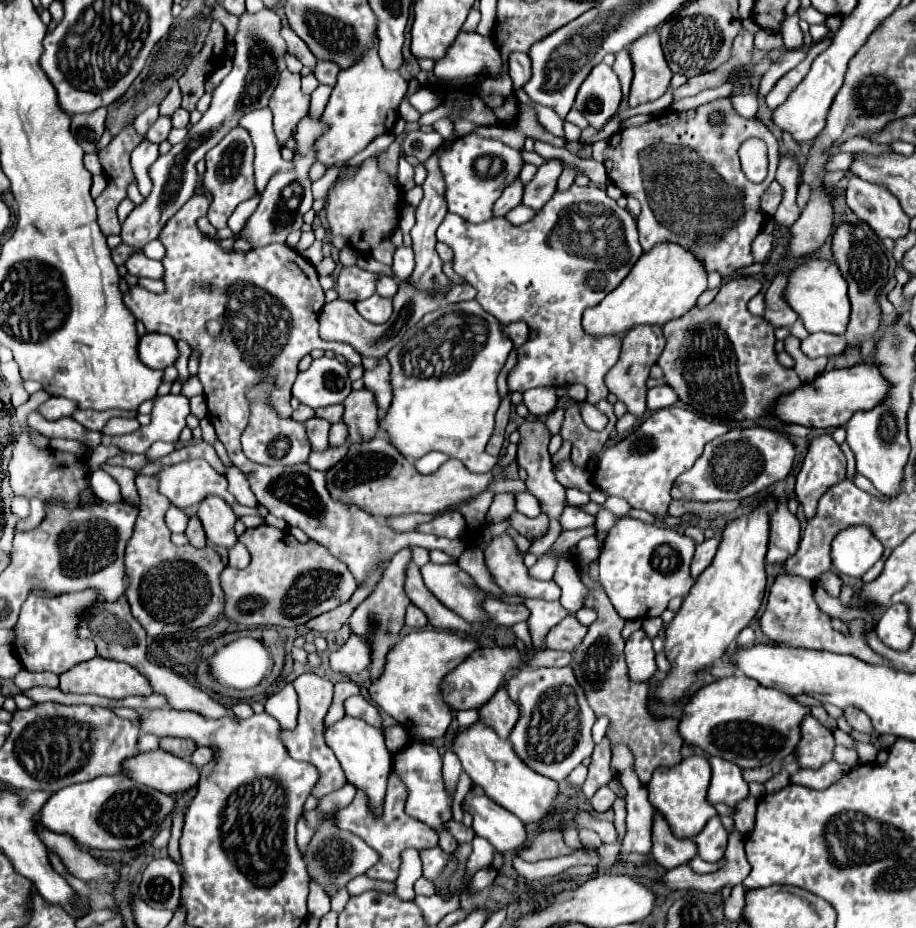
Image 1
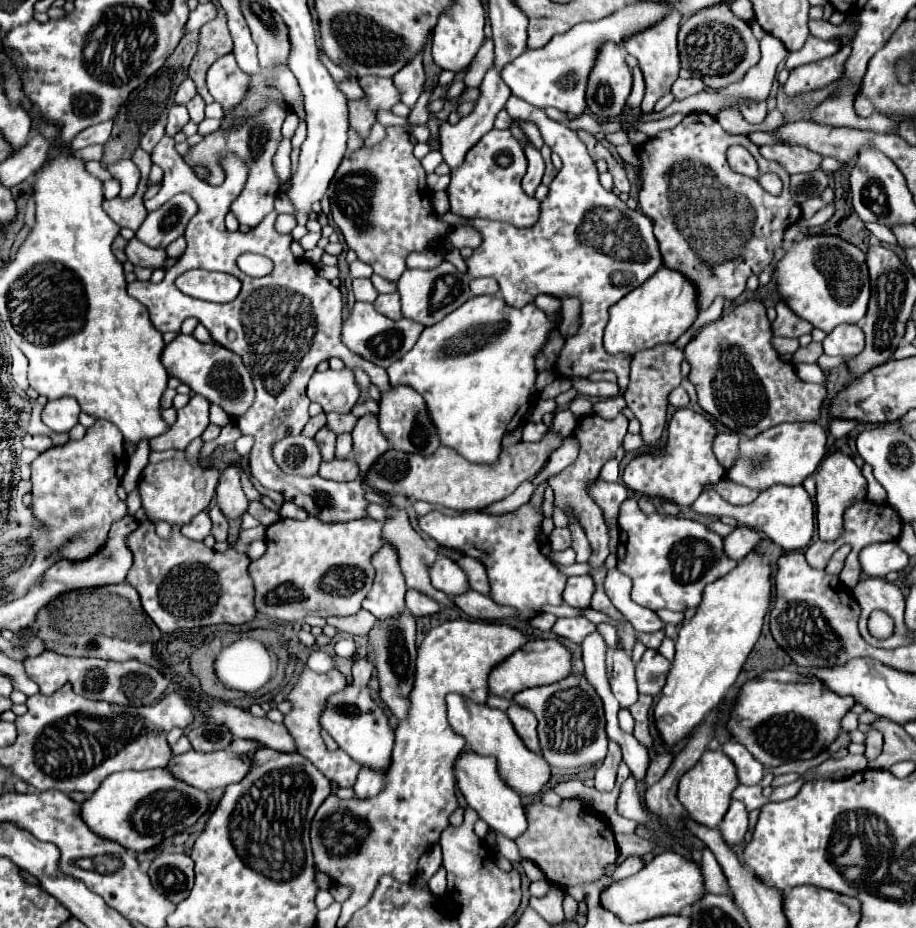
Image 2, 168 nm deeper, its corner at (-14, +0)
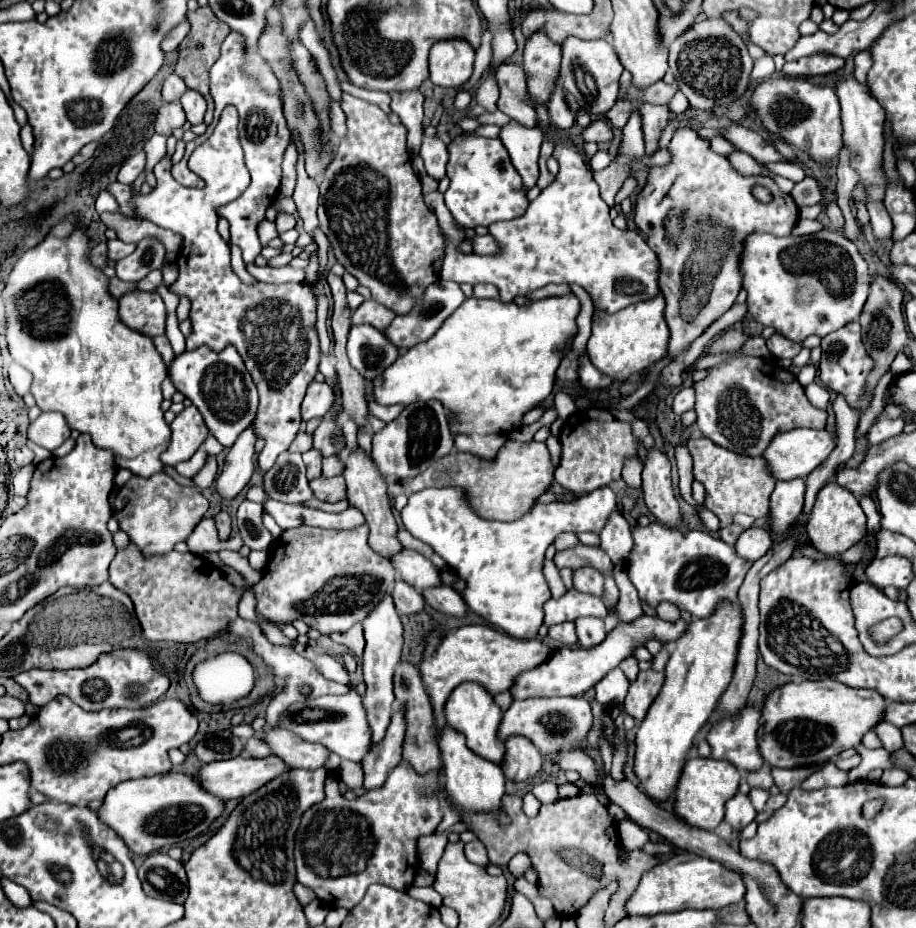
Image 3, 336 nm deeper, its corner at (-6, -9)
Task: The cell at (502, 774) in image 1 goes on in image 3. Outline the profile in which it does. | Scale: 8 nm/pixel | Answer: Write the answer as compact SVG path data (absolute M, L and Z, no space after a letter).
M460 683L458 689L450 693L450 699L444 705L444 715L450 727L462 731L466 735L466 745L480 757L502 763L504 743L498 739L498 725L502 719L502 709L494 703L494 697L482 687L482 683Z

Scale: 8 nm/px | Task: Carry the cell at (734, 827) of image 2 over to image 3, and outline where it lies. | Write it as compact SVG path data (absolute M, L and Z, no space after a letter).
M736 793L728 803L726 803L726 821L734 827L734 829L742 829L744 825L748 825L750 821L754 821L756 817L756 809L750 801L750 795L744 793Z

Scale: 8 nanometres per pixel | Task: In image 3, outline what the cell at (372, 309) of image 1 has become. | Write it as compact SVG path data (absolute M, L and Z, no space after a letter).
M364 301L354 313L352 313L352 323L354 325L372 325L372 327L376 327L378 331L384 331L390 323L392 323L392 319L396 317L396 313L394 311L390 311L390 309L386 309L386 307L382 307L380 303L376 303L376 301Z

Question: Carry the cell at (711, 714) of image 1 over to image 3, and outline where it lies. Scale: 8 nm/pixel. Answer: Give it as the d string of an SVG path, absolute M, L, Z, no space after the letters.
M832 679L826 681L802 681L802 683L786 683L768 695L762 707L758 745L764 761L772 767L804 767L804 765L822 765L828 759L840 755L844 749L852 749L862 743L864 733L874 729L884 721L886 699L878 695L878 691L854 689L844 683L836 683Z

